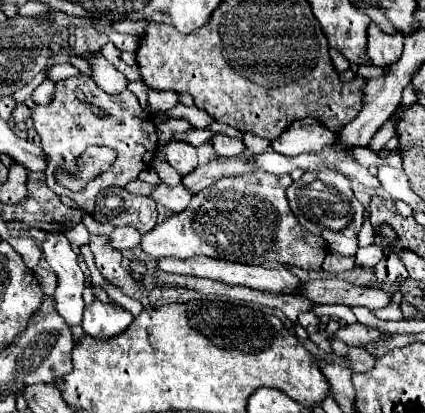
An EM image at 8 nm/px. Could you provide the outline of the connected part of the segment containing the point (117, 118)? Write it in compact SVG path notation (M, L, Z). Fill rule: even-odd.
M74 76L74 78L60 80L56 84L56 94L54 94L52 102L46 106L40 106L40 104L34 106L32 120L34 120L36 132L42 138L42 148L44 148L46 158L48 158L48 164L46 164L48 188L52 192L56 192L58 196L68 196L88 214L94 214L94 196L102 188L112 186L112 184L126 186L128 182L136 180L140 170L144 170L152 162L156 148L158 148L156 126L154 126L152 118L142 110L138 98L130 90L124 90L120 94L110 96L102 88L98 88L96 82L88 76ZM88 104L104 108L108 112L108 116L106 118L96 116L88 108ZM92 144L100 144L100 146L108 146L108 148L116 150L118 156L116 156L116 162L112 164L112 168L108 172L98 174L94 180L90 180L82 192L72 192L72 190L58 186L54 180L54 172L60 166L70 166Z

